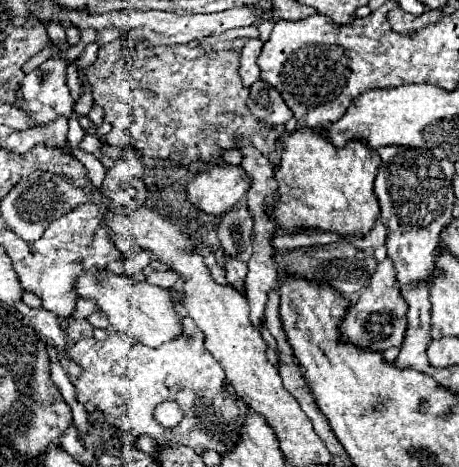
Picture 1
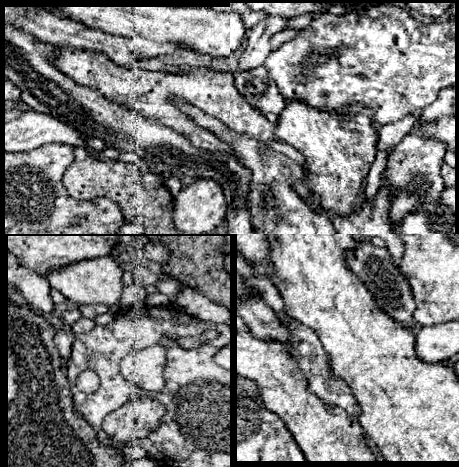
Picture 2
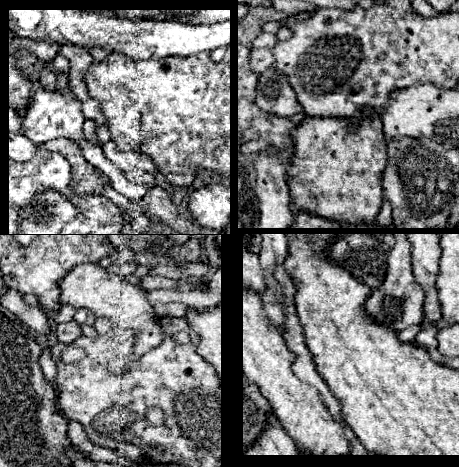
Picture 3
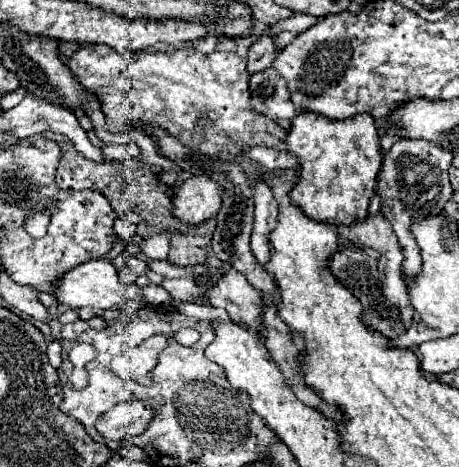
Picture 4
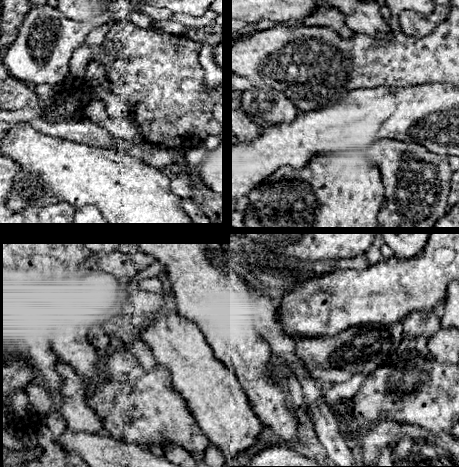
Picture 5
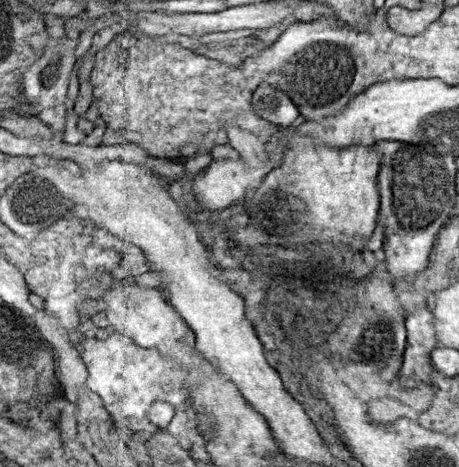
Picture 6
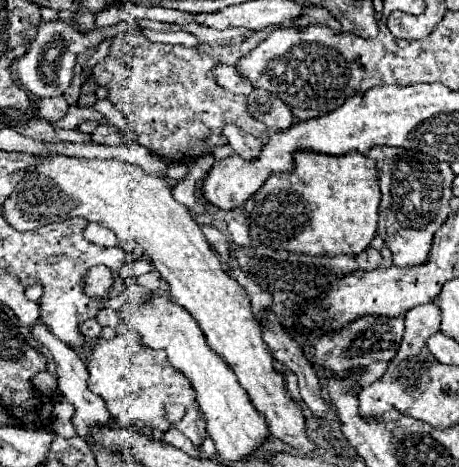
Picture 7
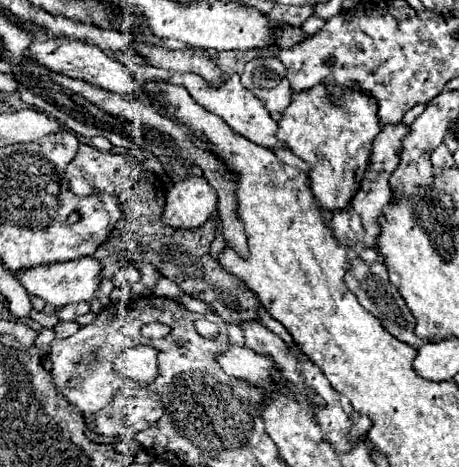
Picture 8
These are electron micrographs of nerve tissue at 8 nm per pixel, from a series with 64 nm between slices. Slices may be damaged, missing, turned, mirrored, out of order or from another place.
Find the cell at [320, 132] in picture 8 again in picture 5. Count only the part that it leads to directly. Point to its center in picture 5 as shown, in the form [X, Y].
[332, 207]

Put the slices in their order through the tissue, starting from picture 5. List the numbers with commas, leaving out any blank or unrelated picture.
5, 7, 6, 1, 3, 4, 2, 8

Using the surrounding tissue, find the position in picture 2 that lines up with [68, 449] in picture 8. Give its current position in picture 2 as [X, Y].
[82, 451]

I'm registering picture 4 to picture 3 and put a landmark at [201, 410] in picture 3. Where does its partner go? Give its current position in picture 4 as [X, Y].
[210, 409]

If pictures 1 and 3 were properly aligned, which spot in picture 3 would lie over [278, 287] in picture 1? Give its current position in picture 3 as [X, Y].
[291, 274]

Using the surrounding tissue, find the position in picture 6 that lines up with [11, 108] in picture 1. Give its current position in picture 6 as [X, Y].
[10, 111]

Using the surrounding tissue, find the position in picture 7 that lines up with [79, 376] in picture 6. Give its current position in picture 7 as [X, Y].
[77, 378]

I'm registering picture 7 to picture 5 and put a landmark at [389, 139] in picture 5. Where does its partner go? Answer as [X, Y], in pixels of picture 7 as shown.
[387, 144]

